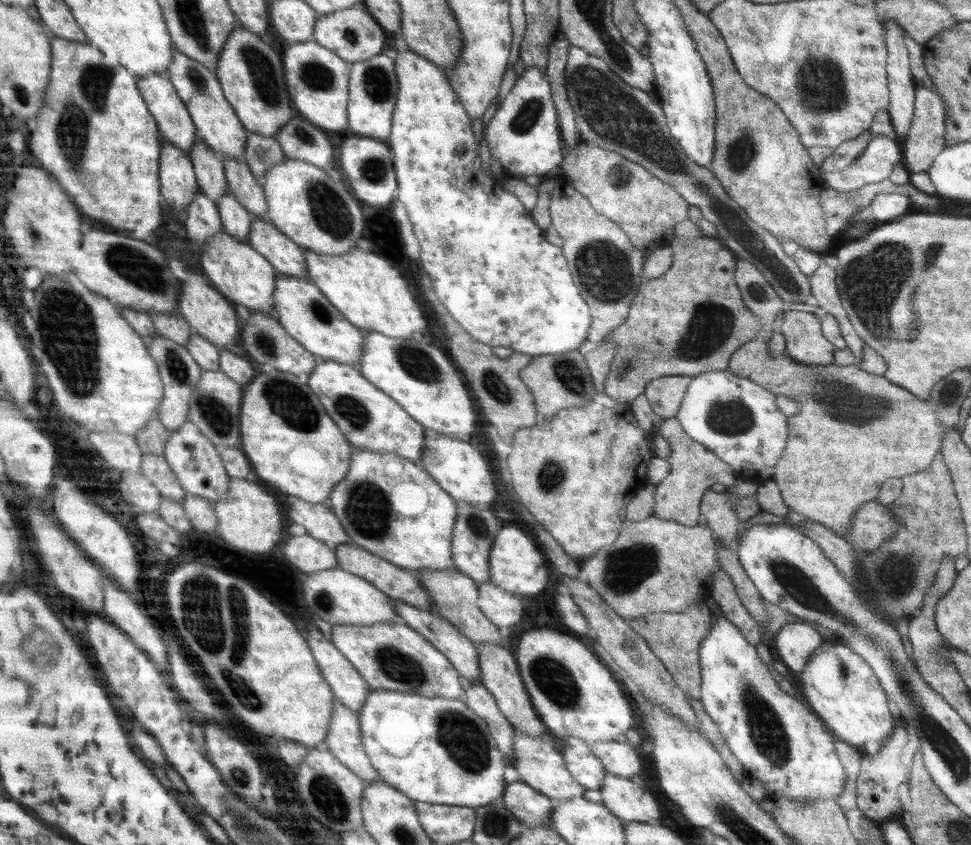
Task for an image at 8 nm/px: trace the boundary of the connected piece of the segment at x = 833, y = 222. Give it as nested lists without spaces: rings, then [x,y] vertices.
[[[889,179],[884,182],[866,184],[852,192],[839,192],[830,188],[821,188],[820,210],[824,216],[826,230],[836,236],[864,208],[871,206],[874,198],[880,194],[894,194],[898,186]]]

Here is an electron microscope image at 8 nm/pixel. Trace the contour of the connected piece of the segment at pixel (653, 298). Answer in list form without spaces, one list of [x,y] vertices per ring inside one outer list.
[[[672,234],[665,240],[665,246],[672,250],[672,266],[660,278],[642,280],[641,290],[632,301],[626,321],[604,340],[617,344],[617,353],[605,378],[604,392],[620,404],[630,405],[637,396],[643,394],[646,385],[656,378],[694,377],[708,371],[726,370],[734,352],[755,338],[759,330],[759,322],[744,304],[735,283],[736,254],[724,247],[719,239],[706,236],[690,242]]]

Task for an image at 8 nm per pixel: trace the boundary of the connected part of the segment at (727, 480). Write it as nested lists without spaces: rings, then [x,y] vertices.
[[[676,417],[664,419],[664,422],[659,426],[658,433],[670,445],[671,455],[665,459],[670,465],[670,472],[658,484],[646,484],[646,488],[642,488],[627,503],[627,520],[636,522],[655,516],[684,526],[705,523],[706,520],[699,511],[700,501],[705,490],[711,488],[714,492],[728,492],[739,480],[738,476],[729,464],[722,462],[716,454],[713,454],[711,450],[699,442],[692,440]]]

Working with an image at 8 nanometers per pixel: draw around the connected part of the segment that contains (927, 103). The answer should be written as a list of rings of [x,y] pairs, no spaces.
[[[916,85],[914,116],[903,143],[904,163],[912,172],[924,173],[930,168],[936,155],[947,147],[944,144],[946,133],[943,102],[935,92],[927,89],[927,86]]]

